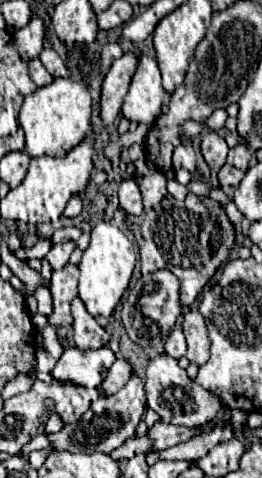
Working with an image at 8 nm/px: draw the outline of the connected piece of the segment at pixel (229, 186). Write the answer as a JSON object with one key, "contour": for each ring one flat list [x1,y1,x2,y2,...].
{"contour":[[223,165,217,177,219,177,219,185,221,185,221,189,223,189,223,191,225,191,229,197,233,197,235,189,239,187,241,179,245,177,245,173,243,173,241,169,237,169,237,167,231,167,231,165]]}

